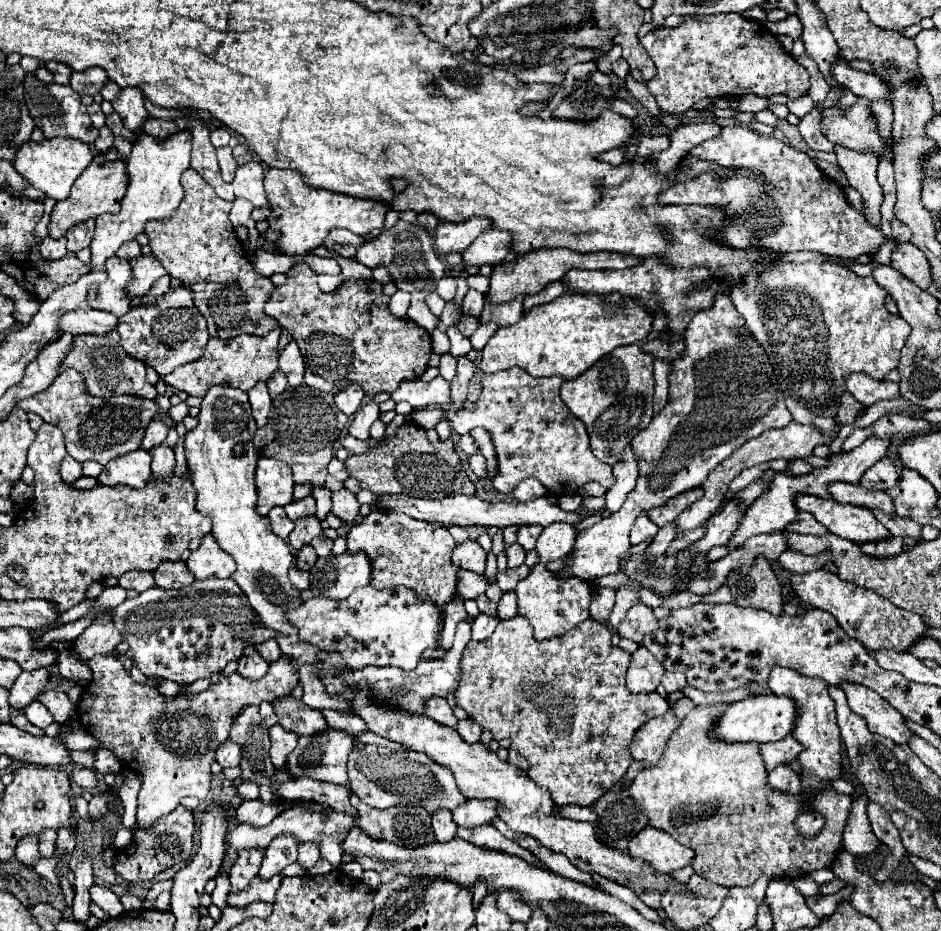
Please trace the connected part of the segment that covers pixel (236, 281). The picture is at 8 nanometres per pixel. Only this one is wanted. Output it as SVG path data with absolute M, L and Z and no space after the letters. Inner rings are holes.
M186 169L182 173L182 187L184 187L186 197L178 205L178 209L172 213L172 217L162 223L148 221L148 225L144 227L144 233L148 235L148 241L150 241L152 255L164 265L164 269L172 277L180 277L184 281L184 285L194 291L196 309L200 309L200 313L206 317L208 333L212 337L232 339L232 337L238 337L240 333L264 335L266 331L272 331L276 327L276 321L272 321L272 317L268 317L264 313L264 303L268 301L268 297L272 293L274 283L268 277L264 277L252 269L252 263L244 253L244 245L240 243L236 229L228 219L232 203L220 199L214 193L214 189L194 169Z

